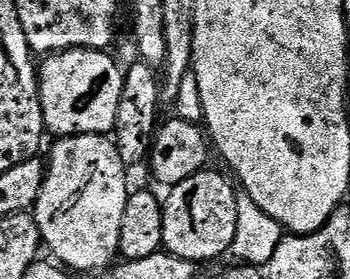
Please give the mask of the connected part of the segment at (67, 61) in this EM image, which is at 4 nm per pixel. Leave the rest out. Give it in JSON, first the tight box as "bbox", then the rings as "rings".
{"bbox":[37,48,125,137],"rings":[[[68,48],[66,52],[55,52],[44,57],[39,64],[37,91],[41,94],[41,109],[46,129],[54,132],[54,137],[67,136],[99,136],[97,128],[85,128],[89,120],[89,112],[85,112],[85,100],[89,100],[89,92],[113,92],[117,96],[117,88],[123,88],[125,80],[117,80],[118,61],[109,57],[110,53],[95,48]]]}

